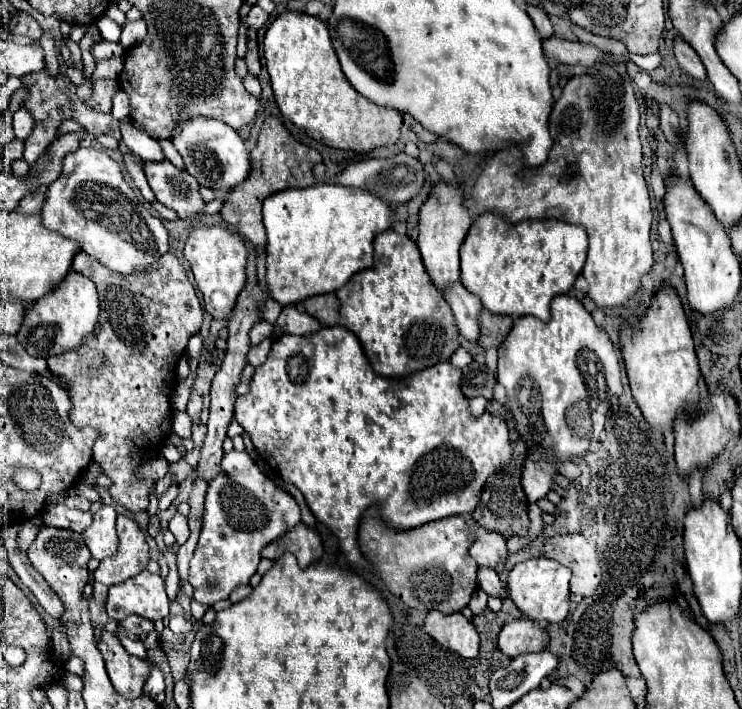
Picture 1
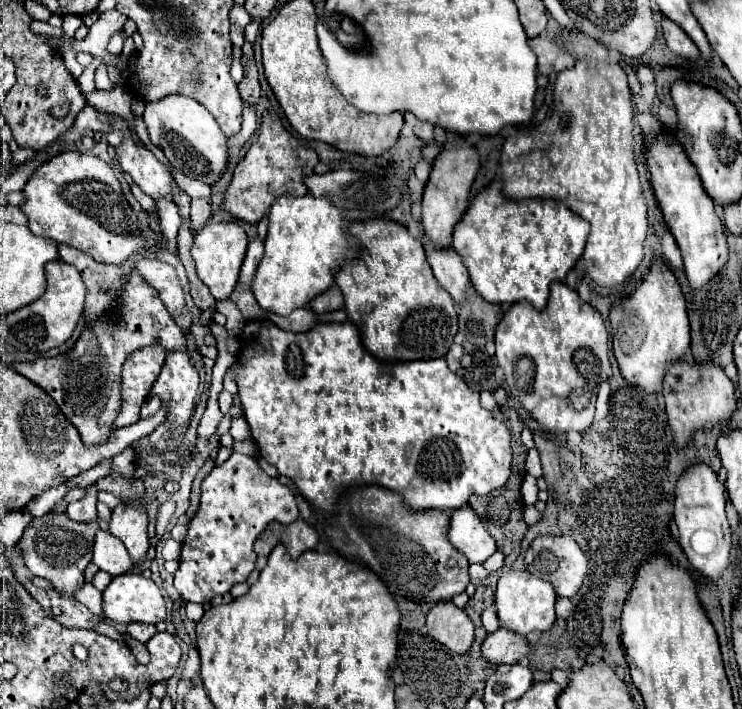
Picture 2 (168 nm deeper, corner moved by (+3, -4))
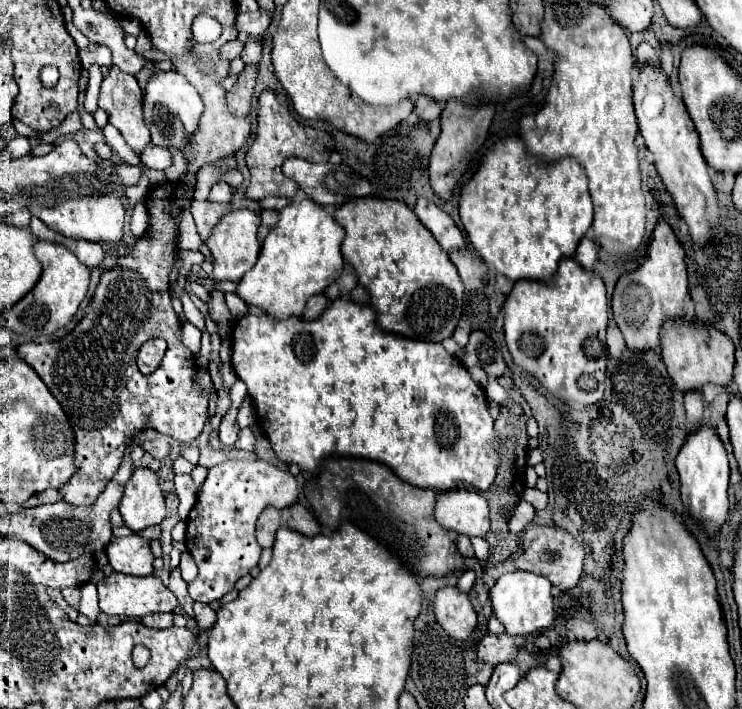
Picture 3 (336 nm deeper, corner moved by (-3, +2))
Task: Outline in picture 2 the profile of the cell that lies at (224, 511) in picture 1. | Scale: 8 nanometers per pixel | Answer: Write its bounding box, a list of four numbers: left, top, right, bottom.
[174,452,298,604]

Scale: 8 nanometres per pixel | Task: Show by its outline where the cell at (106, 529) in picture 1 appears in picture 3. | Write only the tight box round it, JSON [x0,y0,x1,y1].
[106,534,154,576]

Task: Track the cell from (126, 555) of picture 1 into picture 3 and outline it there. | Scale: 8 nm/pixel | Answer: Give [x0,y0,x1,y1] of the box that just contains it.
[120,468,164,534]

